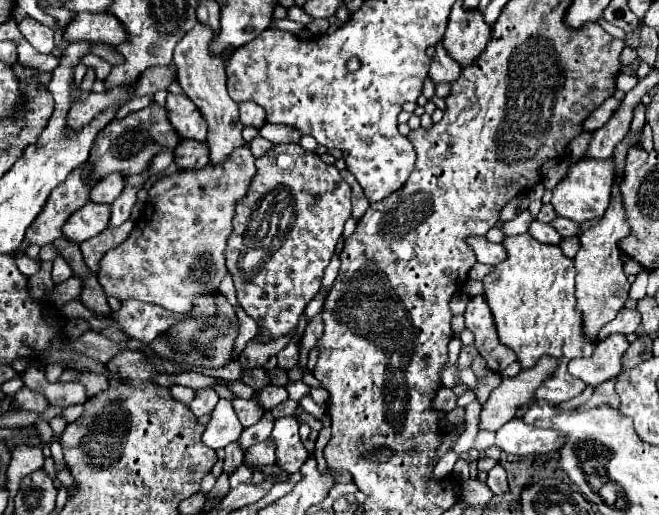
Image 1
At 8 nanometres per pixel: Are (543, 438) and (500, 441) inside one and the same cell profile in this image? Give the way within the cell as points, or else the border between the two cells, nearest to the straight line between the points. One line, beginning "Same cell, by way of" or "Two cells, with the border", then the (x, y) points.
Same cell, by way of (535, 432)

